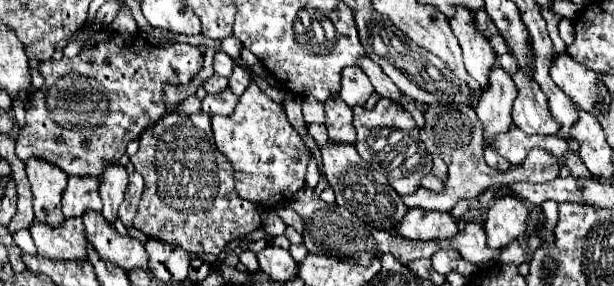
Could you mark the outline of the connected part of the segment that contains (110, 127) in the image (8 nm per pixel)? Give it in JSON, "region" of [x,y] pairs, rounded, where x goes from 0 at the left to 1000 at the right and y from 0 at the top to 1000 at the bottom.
{"region":[[[184,122],[158,171],[138,171],[125,199],[103,199],[96,213],[80,206],[64,220],[64,255],[73,290],[64,318],[41,353],[41,437],[28,465],[28,549],[44,563],[47,549],[67,549],[90,563],[109,612],[158,612],[168,605],[168,577],[194,563],[204,542],[207,500],[223,486],[243,423],[259,416],[269,395],[265,290],[305,297],[331,227],[331,185],[321,164],[285,150],[282,164],[252,164],[230,129]]]}

